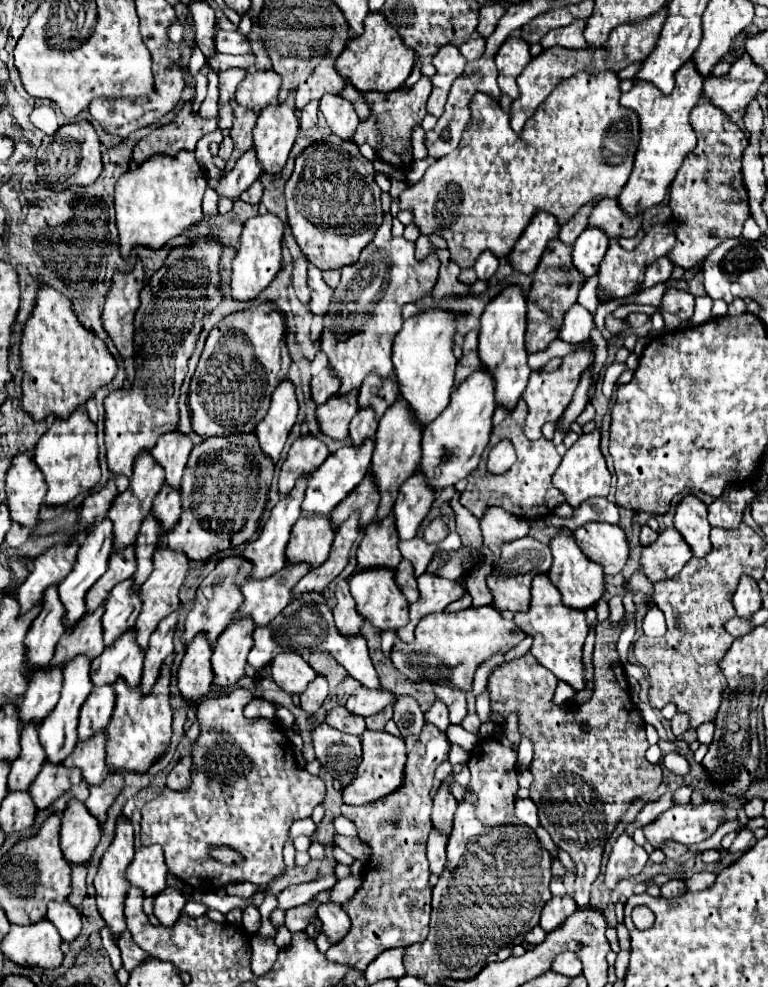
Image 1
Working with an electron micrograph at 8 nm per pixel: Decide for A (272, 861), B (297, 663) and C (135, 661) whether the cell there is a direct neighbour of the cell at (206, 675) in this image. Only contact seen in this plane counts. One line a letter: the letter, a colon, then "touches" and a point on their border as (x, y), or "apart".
A: touches (203, 699)
B: apart
C: apart

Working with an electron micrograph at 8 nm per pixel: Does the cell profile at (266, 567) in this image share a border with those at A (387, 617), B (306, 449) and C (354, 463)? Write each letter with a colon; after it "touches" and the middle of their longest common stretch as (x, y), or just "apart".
A: apart
B: touches (295, 483)
C: touches (303, 494)

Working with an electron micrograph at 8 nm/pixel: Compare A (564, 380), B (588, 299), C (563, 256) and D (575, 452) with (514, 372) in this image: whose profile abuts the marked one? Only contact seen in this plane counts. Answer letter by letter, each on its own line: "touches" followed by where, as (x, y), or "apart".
A: touches (526, 386)
B: apart
C: touches (526, 325)
D: apart

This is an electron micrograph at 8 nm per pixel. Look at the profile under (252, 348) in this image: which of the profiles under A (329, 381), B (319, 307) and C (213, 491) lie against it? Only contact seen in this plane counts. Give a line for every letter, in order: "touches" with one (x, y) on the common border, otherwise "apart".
A: apart
B: apart
C: touches (225, 435)

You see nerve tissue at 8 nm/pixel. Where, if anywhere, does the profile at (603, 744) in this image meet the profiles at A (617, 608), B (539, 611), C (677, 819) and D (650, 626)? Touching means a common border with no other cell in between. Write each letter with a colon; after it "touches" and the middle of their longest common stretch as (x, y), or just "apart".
A: touches (612, 624)
B: touches (543, 665)
C: apart
D: apart

